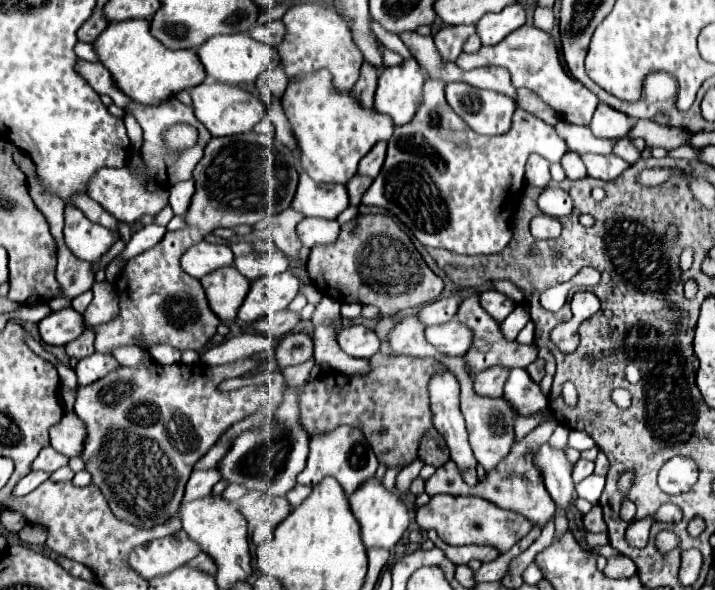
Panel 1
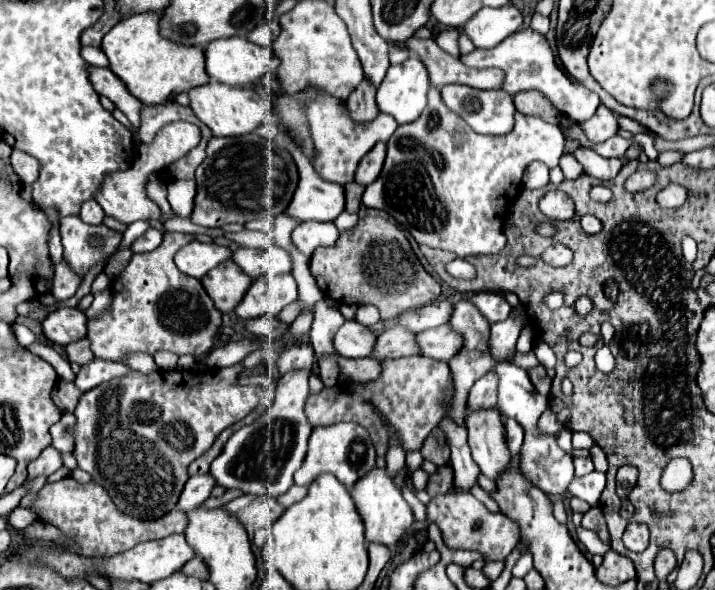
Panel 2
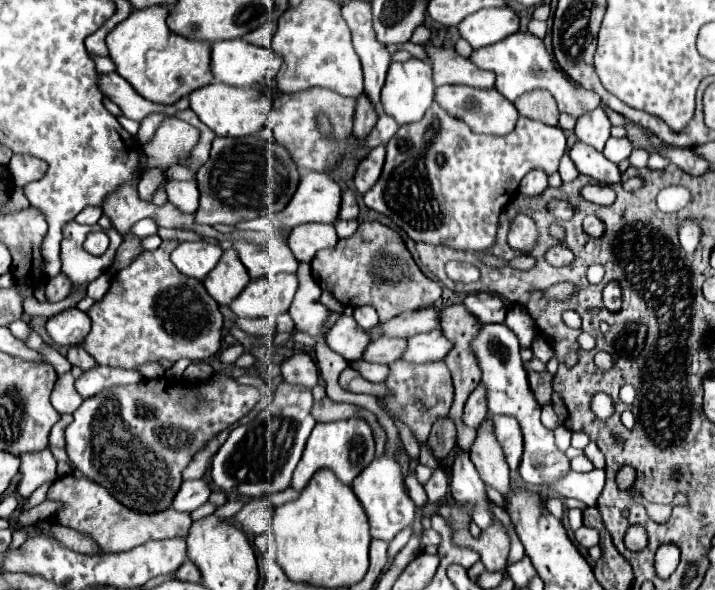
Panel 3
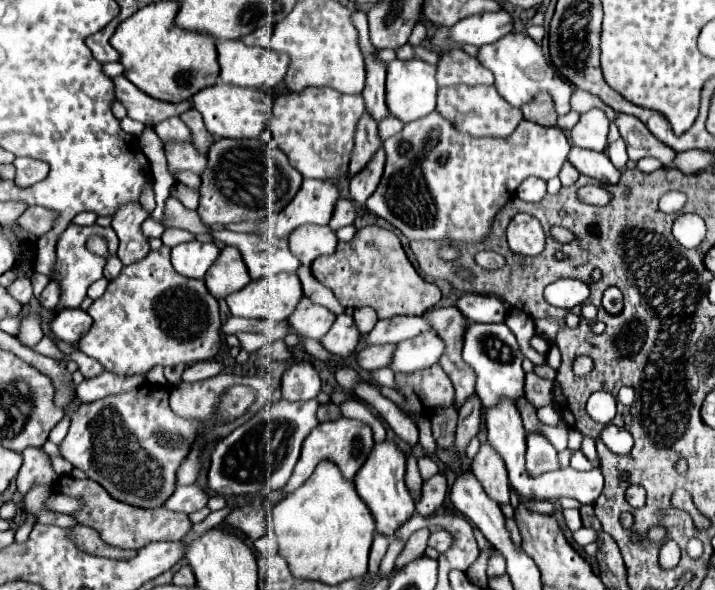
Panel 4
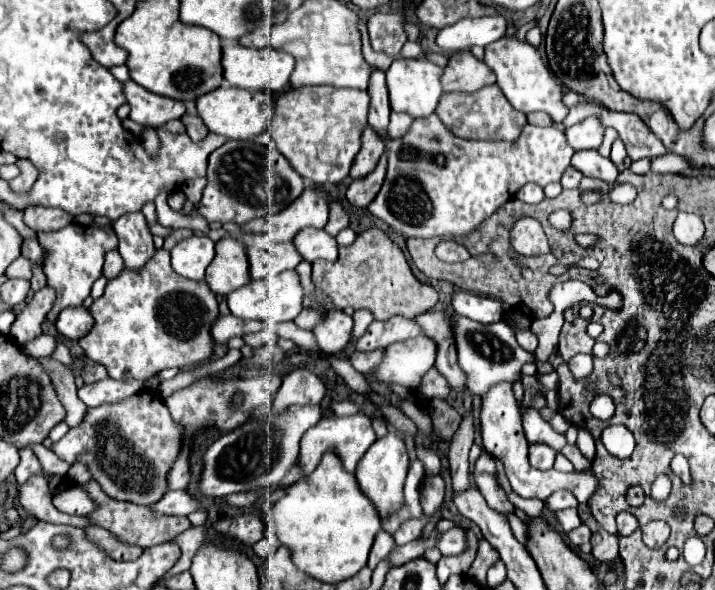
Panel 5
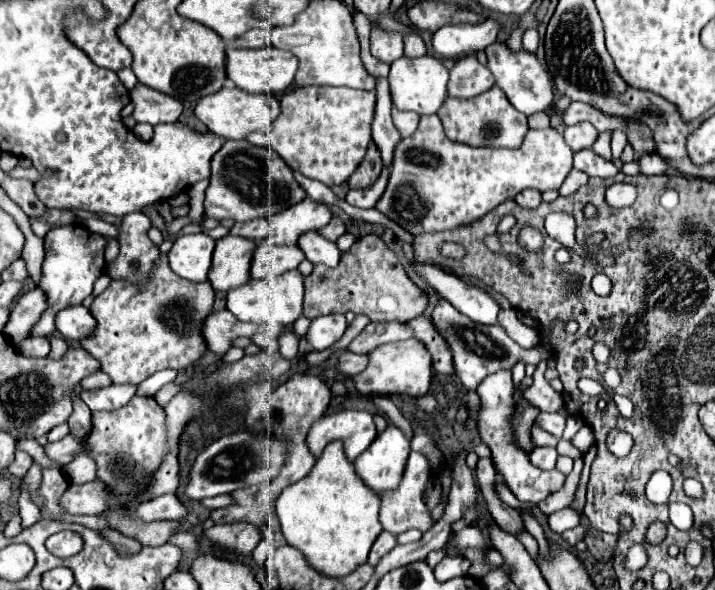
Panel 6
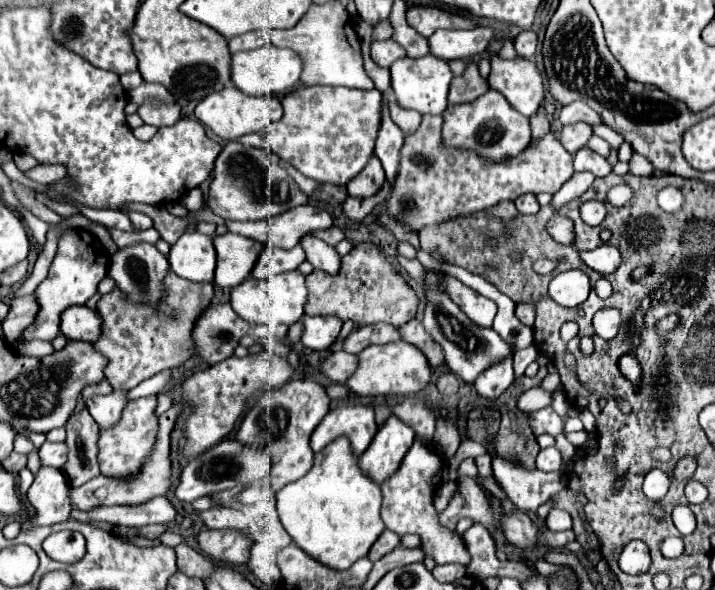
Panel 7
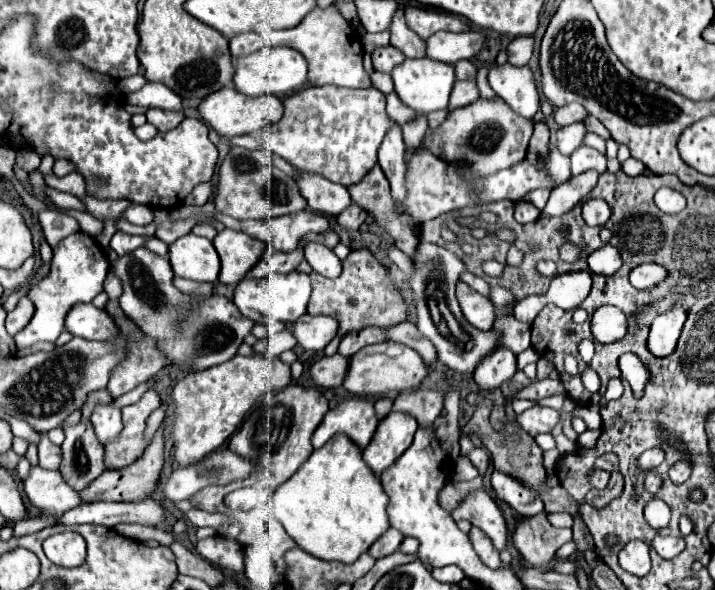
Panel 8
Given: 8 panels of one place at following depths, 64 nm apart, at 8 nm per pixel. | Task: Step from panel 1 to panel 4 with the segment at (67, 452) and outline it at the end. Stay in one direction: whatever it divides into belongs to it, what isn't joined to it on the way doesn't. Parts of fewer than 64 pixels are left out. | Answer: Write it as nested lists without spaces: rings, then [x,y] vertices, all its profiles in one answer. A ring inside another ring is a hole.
[[[64,416],[56,426],[54,426],[54,430],[50,432],[50,442],[54,442],[54,444],[60,444],[60,440],[64,440],[64,436],[66,436],[66,432],[68,432],[68,426],[70,426],[70,420],[68,420],[68,416]]]

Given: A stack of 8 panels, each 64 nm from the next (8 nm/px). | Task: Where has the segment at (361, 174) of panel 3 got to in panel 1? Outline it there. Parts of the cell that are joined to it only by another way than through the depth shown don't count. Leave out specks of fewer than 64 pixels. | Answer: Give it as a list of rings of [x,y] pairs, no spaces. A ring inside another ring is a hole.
[[[380,142],[372,148],[372,152],[368,152],[364,156],[364,160],[360,160],[360,166],[358,166],[358,172],[360,174],[366,174],[370,178],[378,176],[382,164],[384,164],[384,158],[386,158],[386,142]]]

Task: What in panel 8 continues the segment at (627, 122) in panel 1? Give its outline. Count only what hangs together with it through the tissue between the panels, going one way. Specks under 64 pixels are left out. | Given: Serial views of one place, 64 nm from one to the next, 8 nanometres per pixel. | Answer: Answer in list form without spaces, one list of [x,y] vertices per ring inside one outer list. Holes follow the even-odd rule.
[[[574,122],[570,126],[564,126],[556,132],[556,146],[560,148],[562,154],[570,156],[578,146],[582,146],[582,140],[586,136],[586,124],[584,122]]]

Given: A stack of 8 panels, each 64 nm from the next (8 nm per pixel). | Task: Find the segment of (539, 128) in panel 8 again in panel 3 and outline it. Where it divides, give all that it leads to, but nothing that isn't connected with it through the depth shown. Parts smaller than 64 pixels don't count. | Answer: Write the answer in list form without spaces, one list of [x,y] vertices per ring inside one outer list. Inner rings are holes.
[[[532,90],[532,92],[524,94],[522,98],[518,98],[514,102],[514,106],[526,118],[540,120],[540,122],[550,124],[550,126],[558,124],[560,112],[558,112],[556,100],[548,92],[544,92],[544,90]]]

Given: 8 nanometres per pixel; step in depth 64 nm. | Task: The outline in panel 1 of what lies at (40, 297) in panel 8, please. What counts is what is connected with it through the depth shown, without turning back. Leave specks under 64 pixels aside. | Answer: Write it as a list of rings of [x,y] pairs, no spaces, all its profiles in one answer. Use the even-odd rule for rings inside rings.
[[[76,206],[66,208],[64,218],[66,218],[64,240],[68,248],[82,260],[88,260],[88,262],[100,260],[100,256],[108,252],[110,246],[118,240],[114,232],[90,222]]]

